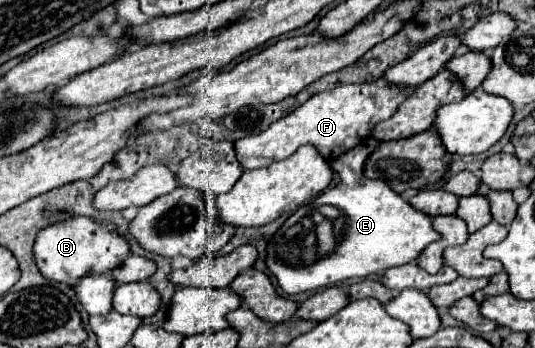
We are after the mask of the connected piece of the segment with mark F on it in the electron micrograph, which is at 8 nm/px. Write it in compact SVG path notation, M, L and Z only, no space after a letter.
M368 82L336 86L334 90L314 94L294 112L286 114L278 122L272 122L264 132L236 140L236 158L244 170L254 170L292 156L304 144L312 144L322 154L322 158L334 160L342 152L358 146L378 122L388 120L412 90L414 88L400 88L386 82Z

